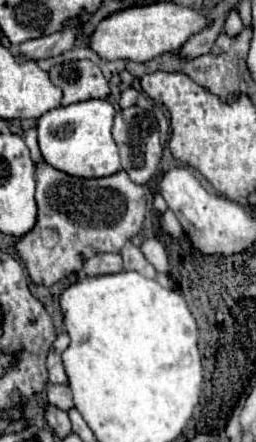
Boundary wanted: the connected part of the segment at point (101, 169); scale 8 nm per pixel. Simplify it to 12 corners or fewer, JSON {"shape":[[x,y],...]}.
{"shape":[[88,99],[38,119],[44,161],[72,177],[120,171],[114,107]]}

